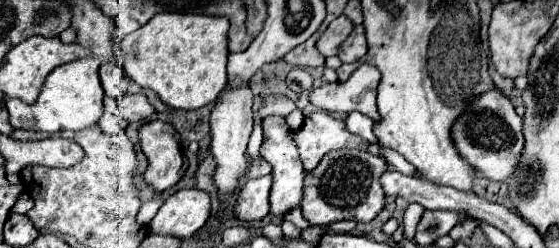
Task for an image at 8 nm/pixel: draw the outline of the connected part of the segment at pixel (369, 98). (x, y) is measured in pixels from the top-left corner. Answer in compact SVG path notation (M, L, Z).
M359 65L359 69L347 79L337 83L323 83L321 87L309 93L309 101L329 113L351 113L359 111L379 121L377 111L377 85L381 81L381 73L373 65Z

